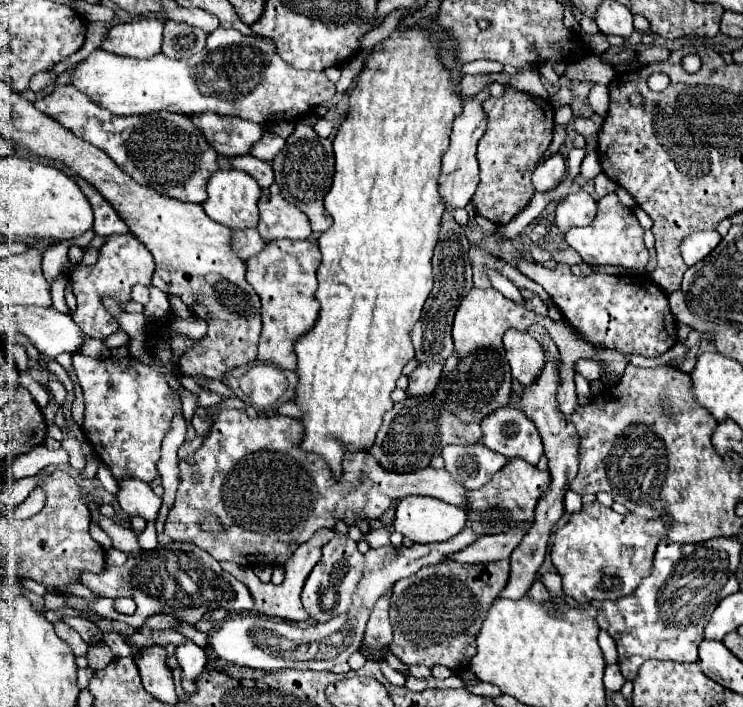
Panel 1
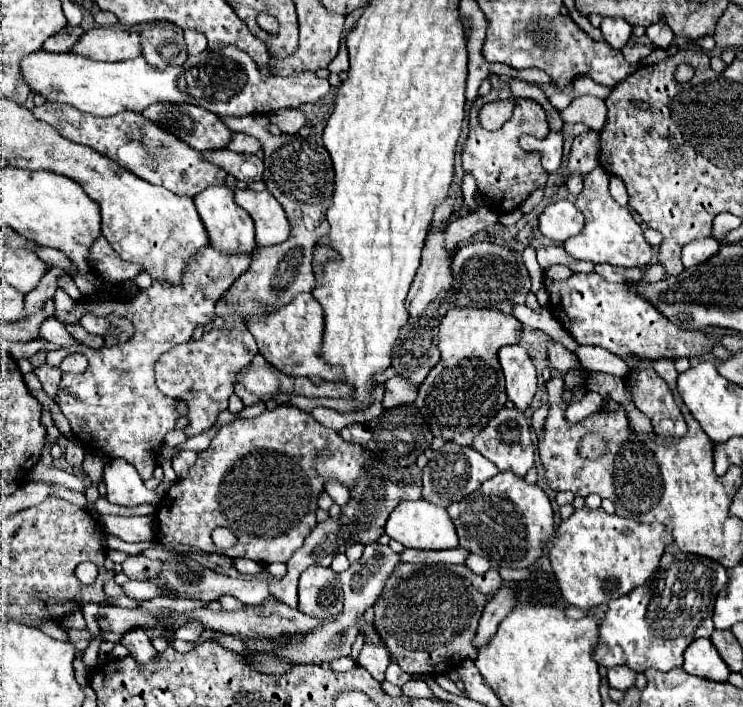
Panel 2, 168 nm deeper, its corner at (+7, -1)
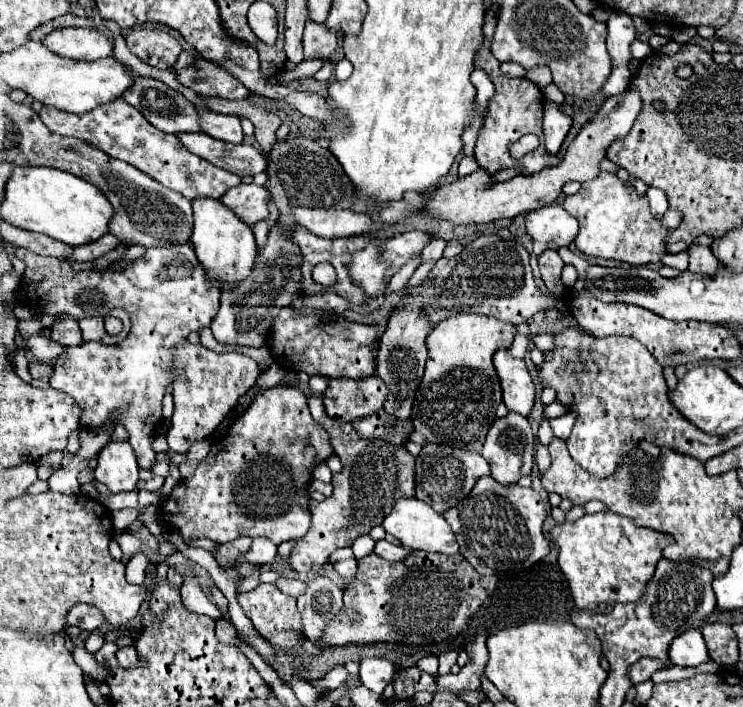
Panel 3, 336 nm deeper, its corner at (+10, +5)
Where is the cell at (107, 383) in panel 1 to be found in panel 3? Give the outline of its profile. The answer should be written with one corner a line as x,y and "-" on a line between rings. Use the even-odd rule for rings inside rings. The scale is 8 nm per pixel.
190,243
172,245
172,247
154,247
148,249
140,259
128,263
126,271
118,271
118,265
108,271
80,271
72,273
70,263
42,257
30,253
26,249
16,249
16,257
24,259
24,283
22,289
26,297
36,297
38,305
48,307
54,315
70,315
74,319
90,317
90,315
108,315
110,309
122,307
130,313
132,329
130,335
120,345
100,345
100,343
84,343
80,347
66,347
58,363
54,363
54,373
50,377
50,387
74,397
80,405
80,427
82,429
102,429
106,425
122,425
128,431
128,443
132,445
140,469
150,469
156,463
156,453
152,449
154,437
144,437
144,429
156,429
162,423
162,397
166,385
172,381
168,371
168,363
172,357
172,347
186,339
192,331
202,329
212,323
218,313
218,297
220,297
220,281
208,277
206,269
200,265
194,247

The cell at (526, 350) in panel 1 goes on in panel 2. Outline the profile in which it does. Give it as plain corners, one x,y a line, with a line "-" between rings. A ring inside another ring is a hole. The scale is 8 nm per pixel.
521,345
501,347
499,361
505,375
507,397
515,403
519,411
525,411
531,405
531,399
537,389
535,365
531,363
527,351

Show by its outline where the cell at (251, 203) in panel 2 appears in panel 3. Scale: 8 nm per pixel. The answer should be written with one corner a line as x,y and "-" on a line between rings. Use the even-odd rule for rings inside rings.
256,183
250,185
238,185
228,189
222,195
222,201
238,215
242,217
248,225
256,225
258,221
266,221
270,217
268,205
270,205
270,195
266,187
260,187

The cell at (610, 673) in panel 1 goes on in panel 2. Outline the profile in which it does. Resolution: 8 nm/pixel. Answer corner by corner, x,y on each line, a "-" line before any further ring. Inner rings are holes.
619,665
619,667
613,667
607,671
609,685
615,689
621,689
621,691
631,689
635,685
635,677
637,677
637,673
625,665

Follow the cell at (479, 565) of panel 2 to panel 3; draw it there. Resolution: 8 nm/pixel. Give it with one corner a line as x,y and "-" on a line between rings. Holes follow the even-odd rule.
416,497
398,499
392,513
384,519
382,527
386,529
386,533
392,533
402,545
406,545
412,551
422,549
422,551
436,551
436,553
446,553
446,555
454,555
460,551
456,537
450,525
446,523
446,519
438,515
426,501
418,501

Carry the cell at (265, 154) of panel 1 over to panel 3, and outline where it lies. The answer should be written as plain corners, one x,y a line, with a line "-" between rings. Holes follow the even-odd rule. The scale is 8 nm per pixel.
198,109
202,117
202,131
214,139
228,141
228,143
242,143
244,133
240,127
240,119
232,115
220,115
214,111

